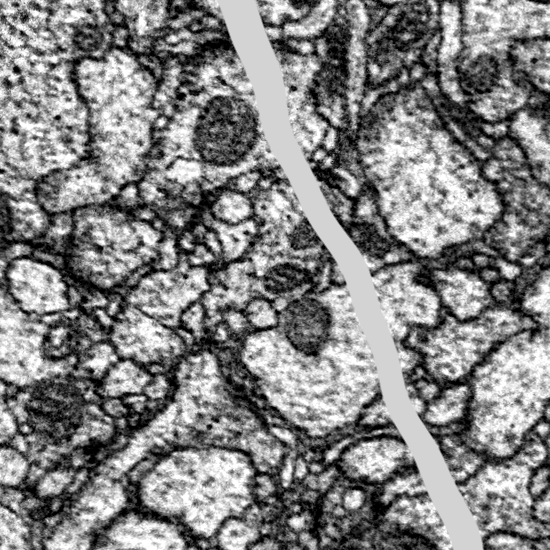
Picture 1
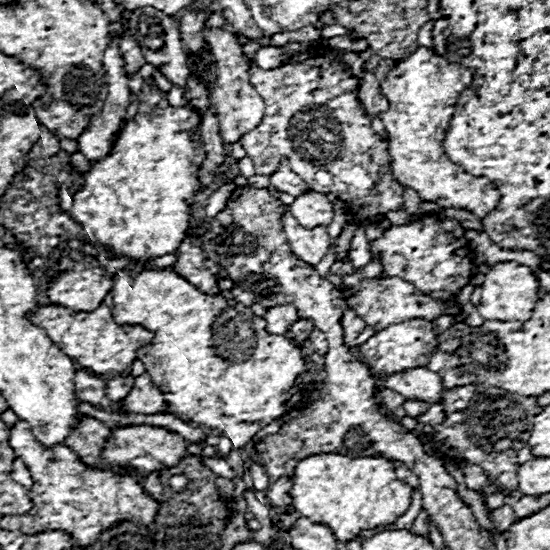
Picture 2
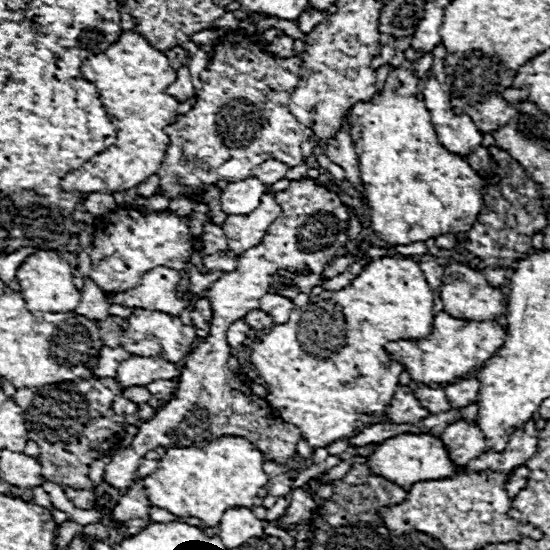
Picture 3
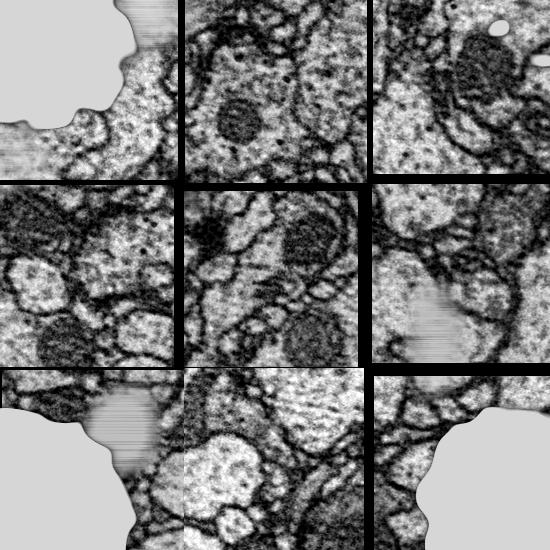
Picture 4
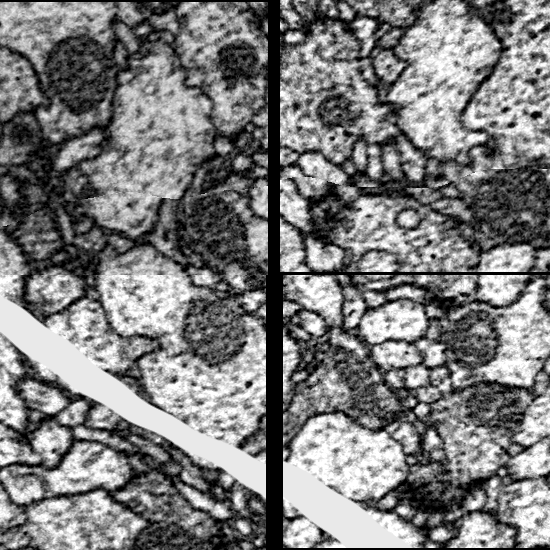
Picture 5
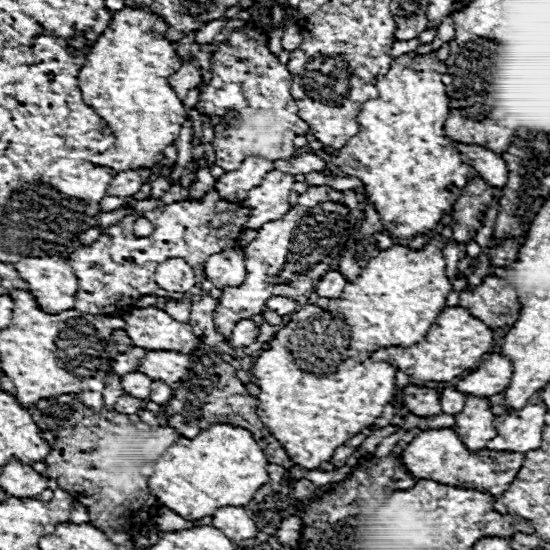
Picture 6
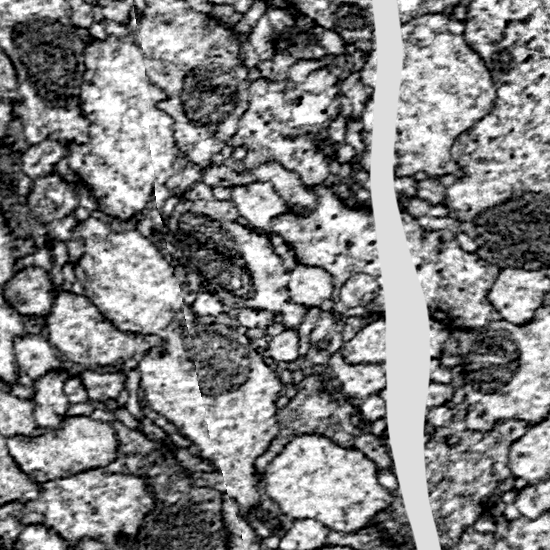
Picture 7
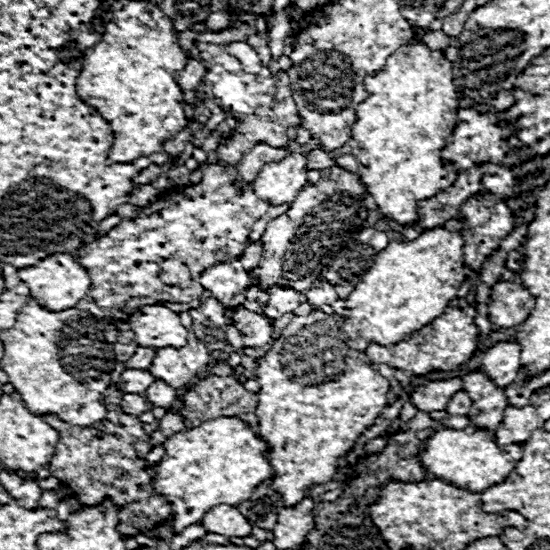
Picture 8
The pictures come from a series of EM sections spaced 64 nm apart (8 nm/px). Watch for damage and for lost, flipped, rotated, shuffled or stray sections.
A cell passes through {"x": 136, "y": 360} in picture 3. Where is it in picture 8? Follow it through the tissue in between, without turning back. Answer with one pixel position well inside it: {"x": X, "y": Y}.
{"x": 177, "y": 367}

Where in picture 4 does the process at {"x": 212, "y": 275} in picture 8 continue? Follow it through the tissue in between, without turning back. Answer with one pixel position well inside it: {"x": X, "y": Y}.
{"x": 220, "y": 269}

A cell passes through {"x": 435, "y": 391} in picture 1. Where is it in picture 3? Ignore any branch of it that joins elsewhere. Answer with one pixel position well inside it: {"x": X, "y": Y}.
{"x": 431, "y": 399}

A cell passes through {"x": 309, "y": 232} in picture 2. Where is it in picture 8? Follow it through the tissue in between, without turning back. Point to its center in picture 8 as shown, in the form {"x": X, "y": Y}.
{"x": 281, "y": 182}

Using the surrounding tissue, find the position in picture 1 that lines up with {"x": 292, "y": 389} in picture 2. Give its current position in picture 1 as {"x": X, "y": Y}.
{"x": 252, "y": 382}

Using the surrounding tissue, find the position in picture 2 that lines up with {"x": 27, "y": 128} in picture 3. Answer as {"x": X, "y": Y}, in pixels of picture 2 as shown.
{"x": 527, "y": 138}

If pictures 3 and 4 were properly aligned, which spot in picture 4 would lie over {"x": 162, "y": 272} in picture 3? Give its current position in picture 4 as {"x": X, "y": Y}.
{"x": 152, "y": 273}

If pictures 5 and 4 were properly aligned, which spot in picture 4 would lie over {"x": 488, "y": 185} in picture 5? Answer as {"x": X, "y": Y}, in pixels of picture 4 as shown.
{"x": 57, "y": 203}

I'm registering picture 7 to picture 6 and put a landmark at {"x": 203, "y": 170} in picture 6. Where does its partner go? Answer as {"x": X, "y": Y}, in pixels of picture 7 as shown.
{"x": 337, "y": 184}

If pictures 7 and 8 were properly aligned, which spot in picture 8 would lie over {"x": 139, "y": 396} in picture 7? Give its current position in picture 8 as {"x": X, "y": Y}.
{"x": 391, "y": 408}

